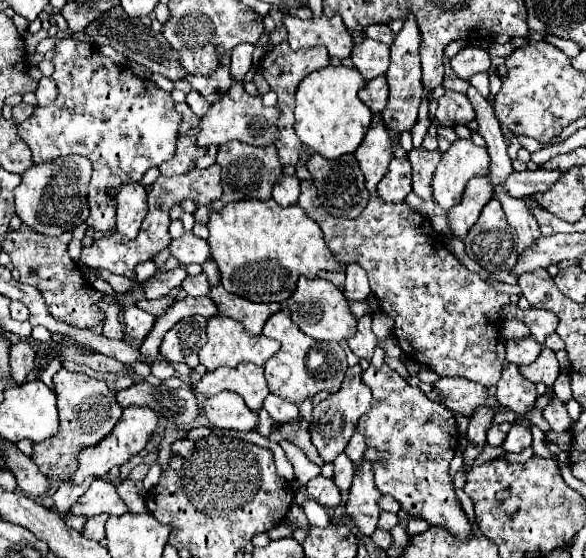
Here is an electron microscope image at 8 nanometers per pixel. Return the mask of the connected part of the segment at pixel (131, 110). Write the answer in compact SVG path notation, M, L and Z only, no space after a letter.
M75 37L59 39L51 61L55 65L51 77L59 95L53 105L37 107L27 121L19 123L19 135L29 145L35 165L73 153L91 159L93 177L87 197L91 213L87 225L95 231L111 231L115 229L117 187L141 181L147 169L159 167L175 155L181 115L175 111L171 93L101 57L85 41Z

